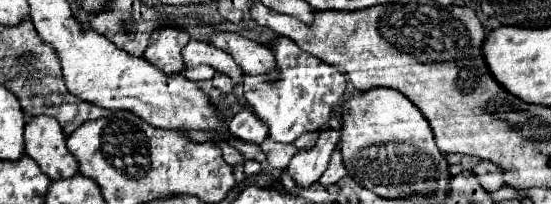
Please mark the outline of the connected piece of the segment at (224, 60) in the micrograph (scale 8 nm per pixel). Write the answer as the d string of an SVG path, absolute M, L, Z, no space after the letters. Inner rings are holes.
M189 41L187 47L183 49L183 59L187 67L197 67L197 65L211 65L213 69L227 73L229 77L233 77L233 81L239 85L243 73L239 69L239 65L233 61L233 57L217 47L213 47L211 43L203 43L203 41Z

